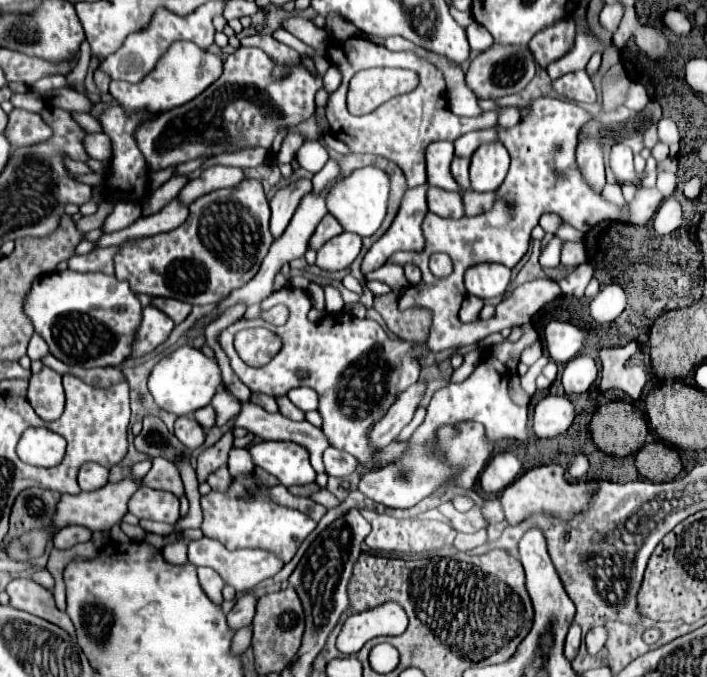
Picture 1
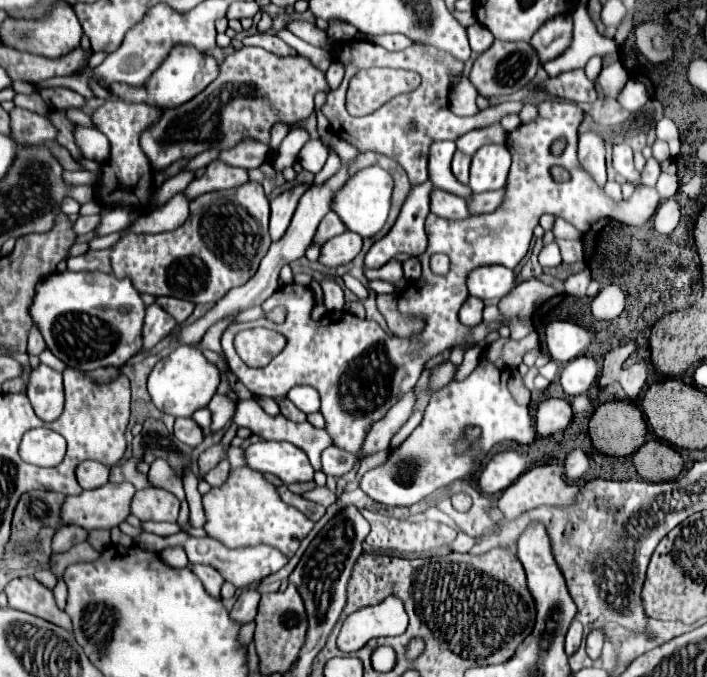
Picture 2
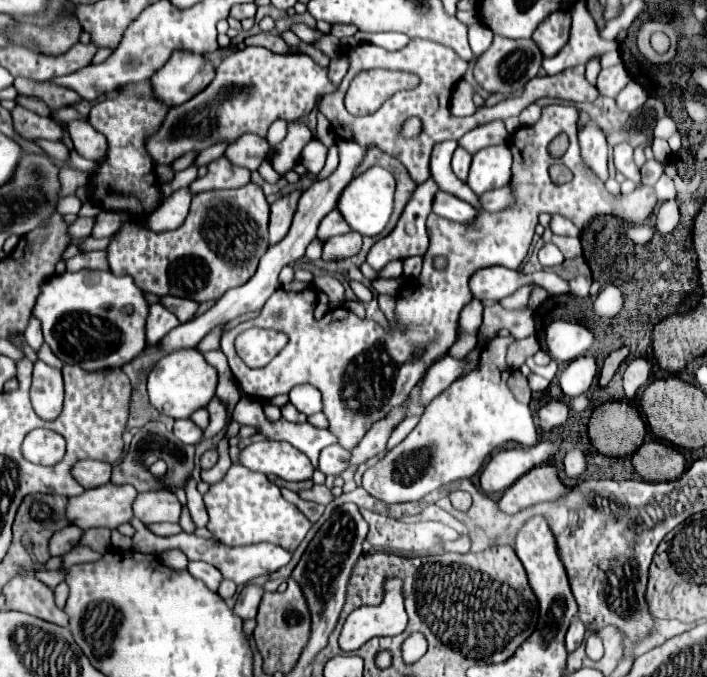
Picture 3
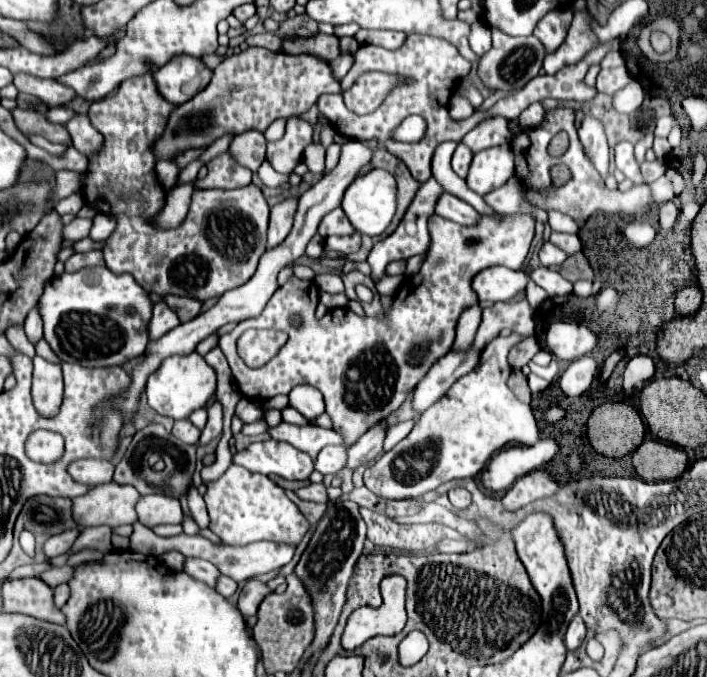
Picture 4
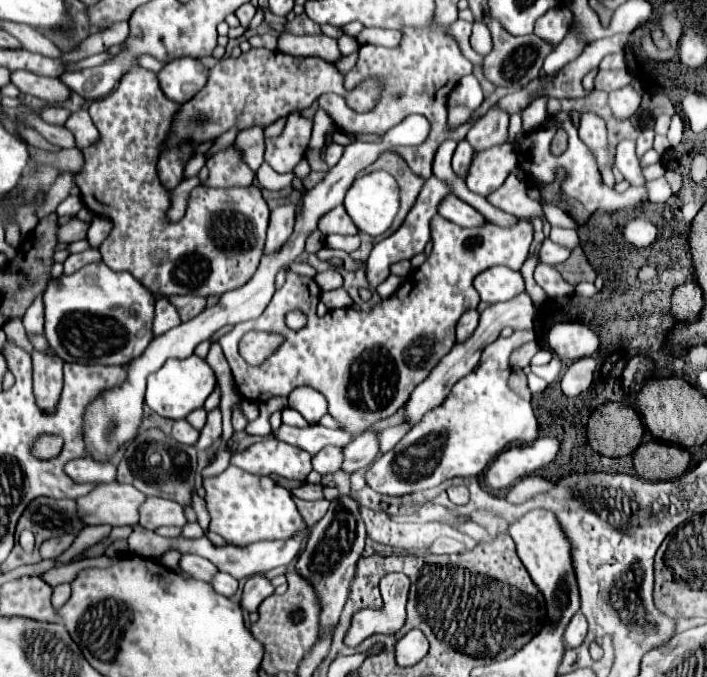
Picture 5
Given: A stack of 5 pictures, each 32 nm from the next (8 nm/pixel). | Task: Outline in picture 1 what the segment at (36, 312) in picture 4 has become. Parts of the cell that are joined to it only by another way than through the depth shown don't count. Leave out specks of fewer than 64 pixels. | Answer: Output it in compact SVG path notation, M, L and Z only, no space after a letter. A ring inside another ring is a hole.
M34 332L34 334L32 334L32 340L30 340L30 344L28 344L28 356L34 360L34 358L42 358L46 352L48 352L46 342L42 340L40 334Z

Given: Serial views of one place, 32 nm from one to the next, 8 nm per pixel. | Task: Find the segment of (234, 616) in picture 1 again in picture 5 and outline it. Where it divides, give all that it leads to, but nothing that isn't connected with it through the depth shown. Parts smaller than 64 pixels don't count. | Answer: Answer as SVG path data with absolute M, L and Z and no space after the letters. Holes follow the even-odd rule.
M264 574L250 576L248 582L244 584L242 608L246 608L248 612L254 612L254 610L258 610L260 602L264 598L268 598L270 594L274 594L274 586L272 586L272 580L270 578L266 578Z

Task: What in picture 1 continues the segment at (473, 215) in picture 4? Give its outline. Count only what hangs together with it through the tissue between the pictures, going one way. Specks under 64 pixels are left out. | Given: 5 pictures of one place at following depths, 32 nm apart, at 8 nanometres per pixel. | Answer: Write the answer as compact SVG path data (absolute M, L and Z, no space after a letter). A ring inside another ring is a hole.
M434 186L428 190L428 210L442 218L464 218L462 196Z

